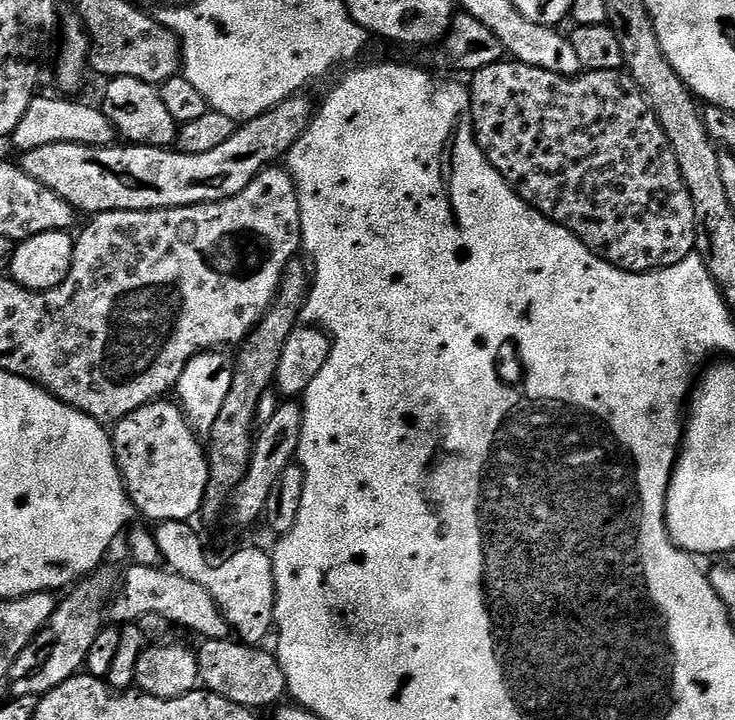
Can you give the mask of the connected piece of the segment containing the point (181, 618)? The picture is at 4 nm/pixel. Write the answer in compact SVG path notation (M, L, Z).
M132 564L129 569L116 597L114 592L106 604L106 616L113 625L132 624L135 620L146 619L147 616L161 616L162 619L200 636L201 641L229 639L228 621L221 614L220 607L216 605L211 594L198 586L198 582L190 582L190 578L182 578L177 572L165 570L163 567L151 568Z

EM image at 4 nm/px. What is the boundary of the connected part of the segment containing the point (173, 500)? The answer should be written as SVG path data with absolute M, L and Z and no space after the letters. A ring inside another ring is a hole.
M153 402L134 410L129 416L115 421L111 429L112 453L116 455L116 464L120 468L120 476L128 490L128 497L141 517L151 522L188 522L195 512L201 511L204 493L208 491L210 477L208 475L208 457L205 449L200 448L197 433L191 424L184 419L184 413L175 403Z

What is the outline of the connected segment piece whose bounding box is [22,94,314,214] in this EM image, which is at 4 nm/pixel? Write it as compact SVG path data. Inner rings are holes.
M294 94L288 100L282 100L274 110L262 114L258 118L241 123L222 146L209 150L207 154L186 154L172 148L151 148L145 144L125 143L124 148L109 146L91 148L85 144L55 144L54 146L38 146L34 150L23 153L22 167L30 178L42 182L54 194L63 200L69 200L77 213L95 214L98 212L117 212L118 210L162 210L163 208L181 208L195 204L213 204L219 200L230 198L250 182L264 169L273 167L287 157L289 150L296 145L296 139L308 129L314 115L314 104L304 94Z

